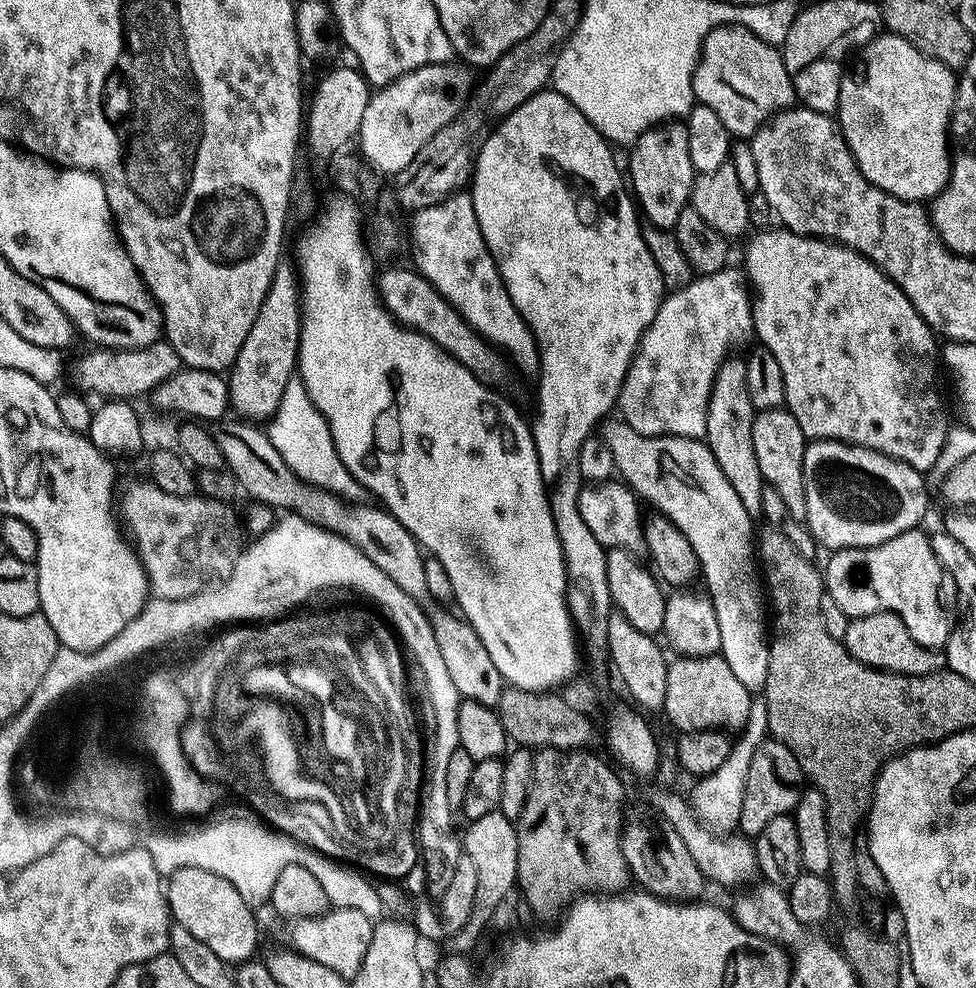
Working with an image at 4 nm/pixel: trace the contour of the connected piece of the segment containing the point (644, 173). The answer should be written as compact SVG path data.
M665 122L646 130L631 145L626 164L626 176L630 181L630 192L647 223L675 229L678 214L689 207L692 199L694 173L690 162L690 138L688 125L684 122Z

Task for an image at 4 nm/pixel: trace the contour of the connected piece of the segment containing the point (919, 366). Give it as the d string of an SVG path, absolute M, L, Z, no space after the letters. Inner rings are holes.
M783 226L764 228L761 232L753 231L744 244L744 266L746 279L752 289L752 331L755 339L770 354L782 369L782 379L786 382L787 410L798 418L798 426L802 426L802 434L809 441L841 440L843 444L857 444L870 450L878 450L895 460L906 462L921 474L931 473L934 462L938 462L938 454L942 454L942 446L946 442L946 434L950 427L948 412L940 401L940 392L936 389L936 364L938 368L938 343L932 327L914 310L910 298L900 287L887 276L879 266L870 262L861 252L853 248L845 248L831 240L822 240L819 236L799 236Z

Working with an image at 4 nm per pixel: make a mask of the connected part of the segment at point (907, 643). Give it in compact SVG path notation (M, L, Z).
M893 612L851 617L846 626L846 634L842 643L850 655L858 658L858 662L871 668L881 668L887 672L921 676L922 674L943 672L946 668L945 653L939 648L927 648L914 642L910 630L906 630L906 622L902 622L902 618Z

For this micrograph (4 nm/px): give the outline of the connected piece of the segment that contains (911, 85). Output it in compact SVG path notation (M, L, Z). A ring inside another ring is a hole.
M891 34L873 36L870 43L855 53L851 64L850 70L840 77L835 115L858 170L871 184L900 200L931 201L947 186L948 175L952 173L948 136L950 137L952 103L956 97L957 77L953 69L934 58L924 56L914 46L910 46L906 38Z

